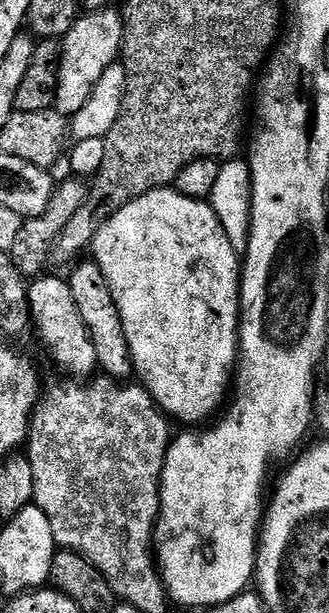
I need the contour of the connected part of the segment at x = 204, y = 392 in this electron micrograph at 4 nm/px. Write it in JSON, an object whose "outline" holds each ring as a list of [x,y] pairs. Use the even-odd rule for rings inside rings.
{"outline":[[[173,187],[157,188],[128,202],[128,206],[124,206],[119,212],[112,214],[112,218],[104,221],[100,230],[94,235],[93,252],[93,263],[102,272],[107,286],[112,290],[112,298],[120,310],[124,334],[128,338],[130,347],[130,357],[134,363],[133,371],[136,376],[138,372],[137,379],[141,387],[146,389],[155,405],[171,421],[179,420],[182,426],[198,426],[209,421],[211,419],[209,416],[218,407],[219,409],[223,407],[222,399],[226,396],[226,368],[233,369],[238,359],[238,321],[240,319],[240,252],[232,246],[228,234],[224,234],[213,207],[206,200],[192,200],[182,196]]]}

